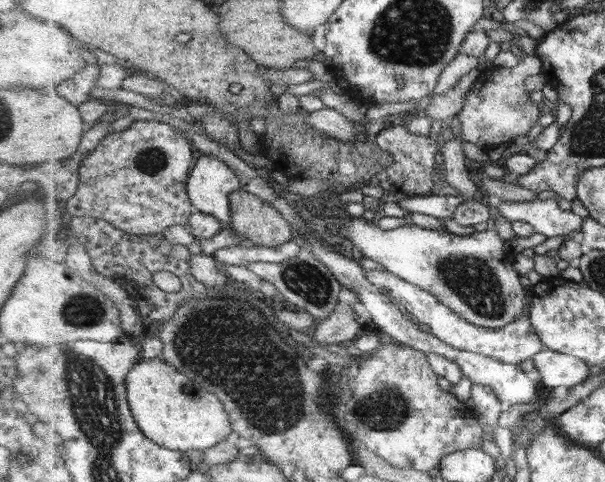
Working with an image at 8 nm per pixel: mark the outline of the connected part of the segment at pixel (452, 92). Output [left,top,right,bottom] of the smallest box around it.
[425,68,482,123]

